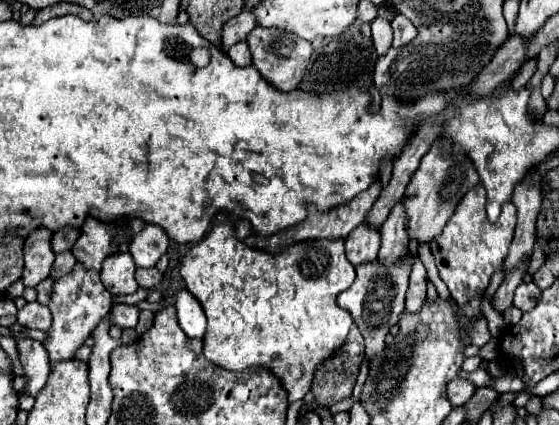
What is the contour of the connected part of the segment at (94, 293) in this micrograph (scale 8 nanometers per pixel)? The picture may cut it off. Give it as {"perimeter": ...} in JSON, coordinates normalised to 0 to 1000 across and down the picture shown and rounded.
{"perimeter":[[[138,619],[127,642],[98,661],[95,699],[88,713],[95,760],[91,774],[84,779],[84,798],[77,802],[77,816],[88,831],[88,859],[134,845],[134,826],[152,807],[152,798],[163,793],[163,784],[170,779],[177,755],[195,736],[199,722],[202,722],[199,689],[181,671],[177,638],[152,633],[145,619]]]}

